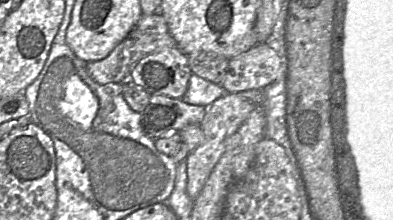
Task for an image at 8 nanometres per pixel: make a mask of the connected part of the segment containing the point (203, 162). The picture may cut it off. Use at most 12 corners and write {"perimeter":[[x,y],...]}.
{"perimeter":[[261,90],[225,93],[206,106],[204,140],[189,152],[194,201],[228,139],[262,100]]}

